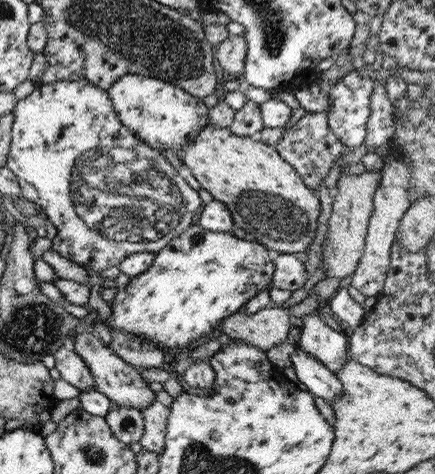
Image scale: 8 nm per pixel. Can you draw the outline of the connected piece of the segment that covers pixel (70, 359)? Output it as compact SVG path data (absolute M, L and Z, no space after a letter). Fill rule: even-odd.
M69 344L57 348L52 356L55 368L60 373L60 379L77 388L79 392L93 388L94 381L88 367Z

